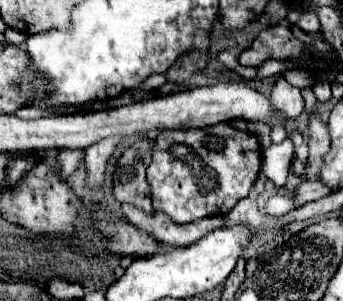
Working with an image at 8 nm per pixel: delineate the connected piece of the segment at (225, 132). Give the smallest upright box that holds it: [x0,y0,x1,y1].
[148,124,262,224]

